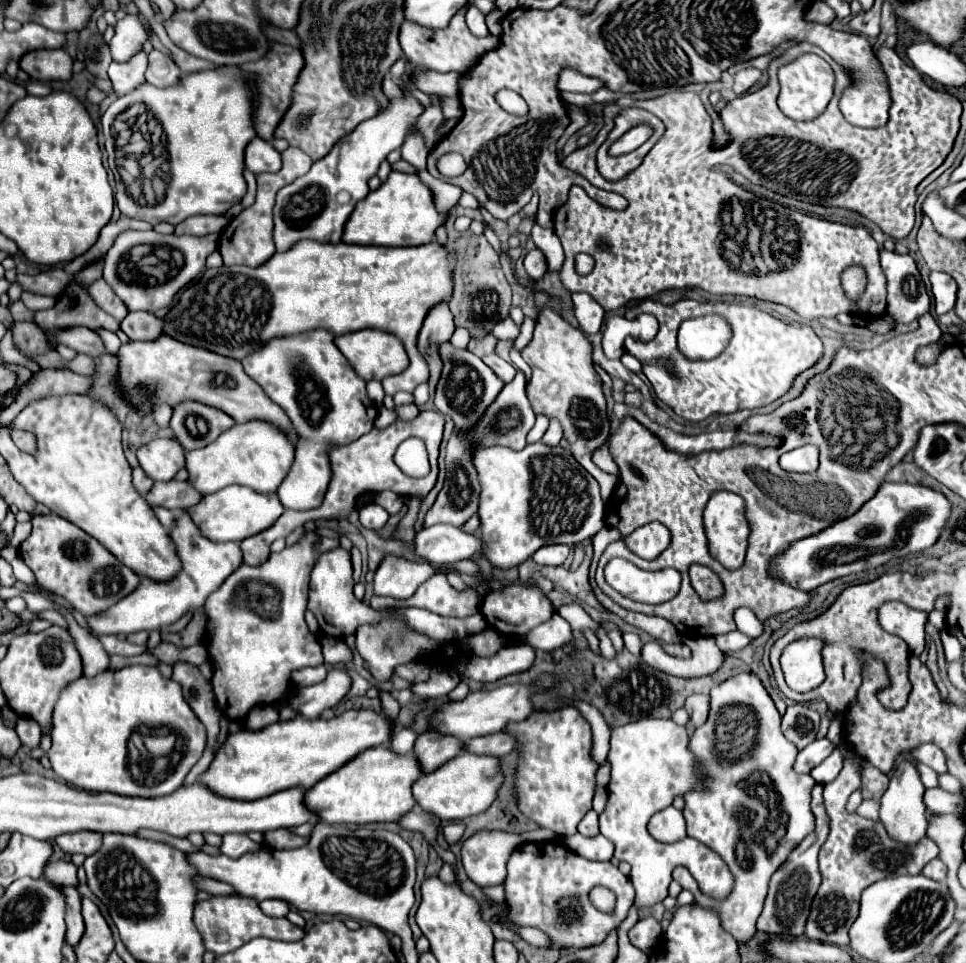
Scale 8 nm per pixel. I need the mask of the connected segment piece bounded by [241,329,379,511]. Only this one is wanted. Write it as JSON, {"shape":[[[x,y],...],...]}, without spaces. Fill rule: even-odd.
{"shape":[[[313,329],[299,335],[277,337],[241,359],[245,373],[255,379],[263,391],[287,413],[299,435],[295,463],[279,485],[279,499],[285,509],[307,511],[323,503],[333,475],[329,451],[337,445],[349,445],[373,429],[379,409],[369,399],[365,381],[355,373],[345,355],[333,343],[335,335],[327,329]]]}

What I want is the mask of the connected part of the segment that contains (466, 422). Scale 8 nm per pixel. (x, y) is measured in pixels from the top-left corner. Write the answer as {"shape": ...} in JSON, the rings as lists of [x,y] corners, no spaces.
{"shape":[[[445,343],[439,347],[439,353],[441,353],[445,367],[443,367],[443,373],[441,373],[441,379],[437,385],[435,407],[443,415],[449,415],[453,419],[457,431],[467,431],[475,423],[477,417],[481,419],[485,407],[489,403],[493,403],[493,399],[499,395],[503,383],[479,357],[475,357],[469,351],[461,351],[461,349],[455,349],[449,343]]]}

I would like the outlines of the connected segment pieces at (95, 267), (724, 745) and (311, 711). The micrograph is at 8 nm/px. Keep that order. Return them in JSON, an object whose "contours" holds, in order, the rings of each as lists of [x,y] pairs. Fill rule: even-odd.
{"contours":[[[[97,261],[97,263],[89,265],[89,267],[85,267],[85,269],[77,275],[77,285],[71,285],[71,287],[63,293],[63,297],[57,301],[57,305],[55,305],[53,309],[37,311],[37,313],[35,313],[35,323],[43,329],[43,333],[45,333],[45,337],[47,337],[47,341],[49,341],[51,347],[55,347],[53,337],[55,337],[55,333],[57,333],[59,329],[69,329],[69,327],[77,327],[77,325],[89,327],[89,329],[93,329],[93,331],[97,331],[97,329],[109,329],[109,331],[113,331],[113,333],[119,329],[119,323],[117,323],[111,315],[107,315],[105,311],[97,309],[97,305],[95,305],[93,301],[89,301],[89,295],[87,295],[87,291],[85,291],[85,287],[87,287],[89,283],[93,283],[95,279],[101,277],[101,267],[103,267],[103,261]]],[[[739,673],[711,689],[709,719],[695,729],[689,745],[693,755],[705,765],[709,781],[707,791],[685,795],[683,815],[687,819],[687,835],[711,847],[727,863],[735,883],[725,899],[713,899],[699,891],[697,881],[685,867],[677,867],[673,879],[695,895],[697,905],[717,907],[717,911],[721,911],[723,927],[727,927],[739,943],[745,943],[755,935],[755,923],[761,915],[771,875],[815,827],[815,817],[809,807],[815,781],[811,775],[797,775],[793,771],[797,747],[781,735],[779,723],[781,715],[757,675]],[[753,771],[769,777],[777,795],[775,809],[765,807],[761,799],[753,799],[749,791],[743,789],[743,783]],[[741,843],[745,849],[743,857],[737,855],[737,845]]],[[[331,669],[325,681],[311,687],[295,687],[287,699],[299,715],[307,719],[319,717],[323,709],[337,705],[351,689],[351,677],[343,669]]]]}

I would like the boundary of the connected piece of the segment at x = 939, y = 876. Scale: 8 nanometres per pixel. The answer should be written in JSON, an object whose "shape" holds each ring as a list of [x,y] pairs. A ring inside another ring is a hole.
{"shape":[[[933,859],[933,861],[929,861],[929,863],[925,865],[923,875],[929,877],[929,879],[935,879],[935,881],[945,881],[947,867],[945,867],[945,863],[941,863],[941,859]]]}

